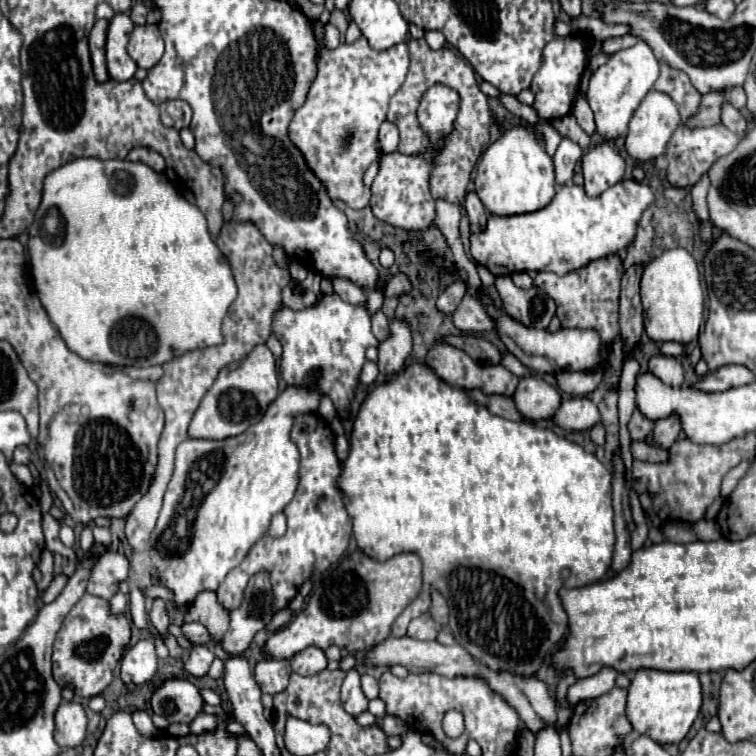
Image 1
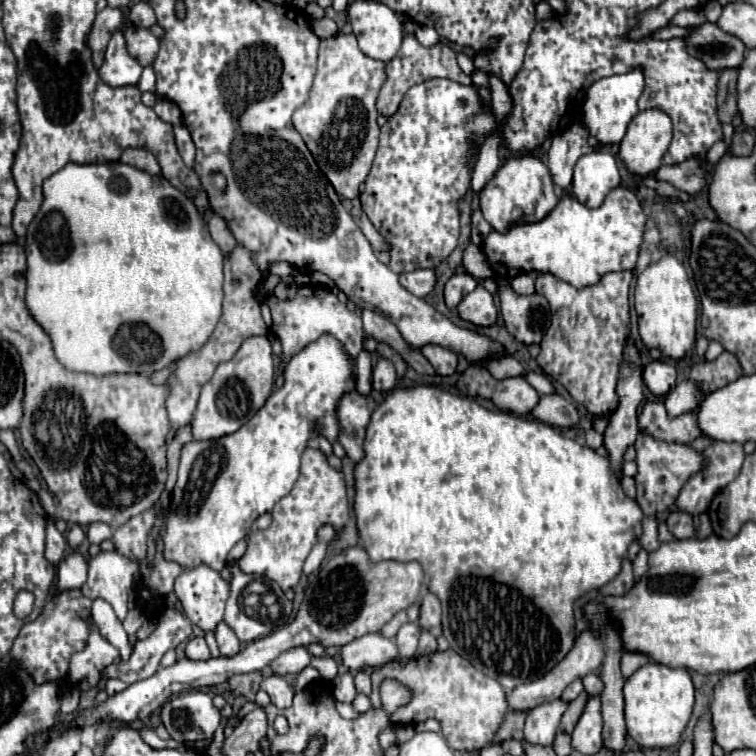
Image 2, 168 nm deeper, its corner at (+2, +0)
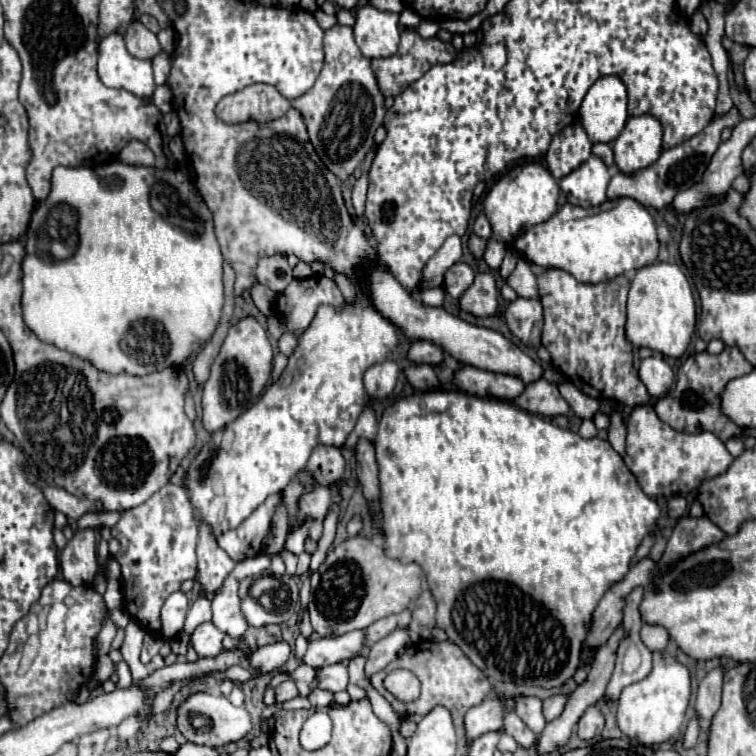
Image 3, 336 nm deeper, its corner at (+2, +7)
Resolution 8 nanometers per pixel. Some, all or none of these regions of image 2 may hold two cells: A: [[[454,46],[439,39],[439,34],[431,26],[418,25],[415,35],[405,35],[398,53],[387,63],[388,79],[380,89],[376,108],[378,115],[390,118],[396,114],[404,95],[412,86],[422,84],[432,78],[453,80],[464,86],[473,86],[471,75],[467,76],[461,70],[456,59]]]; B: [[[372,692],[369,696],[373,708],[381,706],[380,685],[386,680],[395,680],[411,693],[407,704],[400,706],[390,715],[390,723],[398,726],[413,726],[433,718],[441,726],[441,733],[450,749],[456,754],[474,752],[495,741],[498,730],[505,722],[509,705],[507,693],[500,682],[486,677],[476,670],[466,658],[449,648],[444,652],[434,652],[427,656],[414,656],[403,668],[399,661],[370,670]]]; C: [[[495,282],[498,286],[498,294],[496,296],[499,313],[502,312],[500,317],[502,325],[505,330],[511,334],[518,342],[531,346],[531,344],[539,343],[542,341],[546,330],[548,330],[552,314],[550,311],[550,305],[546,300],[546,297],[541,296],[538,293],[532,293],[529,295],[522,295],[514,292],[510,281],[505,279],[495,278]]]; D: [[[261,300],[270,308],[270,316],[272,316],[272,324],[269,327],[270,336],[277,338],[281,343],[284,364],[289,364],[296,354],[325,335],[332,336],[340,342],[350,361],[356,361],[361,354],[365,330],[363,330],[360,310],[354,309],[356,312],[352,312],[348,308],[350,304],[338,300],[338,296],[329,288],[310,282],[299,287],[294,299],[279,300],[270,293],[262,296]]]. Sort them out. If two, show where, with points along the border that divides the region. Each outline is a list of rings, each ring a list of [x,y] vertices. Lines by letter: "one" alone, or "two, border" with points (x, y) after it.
A: two, border (415, 35), (425, 46), (434, 45), (440, 40)
B: one
C: one
D: one

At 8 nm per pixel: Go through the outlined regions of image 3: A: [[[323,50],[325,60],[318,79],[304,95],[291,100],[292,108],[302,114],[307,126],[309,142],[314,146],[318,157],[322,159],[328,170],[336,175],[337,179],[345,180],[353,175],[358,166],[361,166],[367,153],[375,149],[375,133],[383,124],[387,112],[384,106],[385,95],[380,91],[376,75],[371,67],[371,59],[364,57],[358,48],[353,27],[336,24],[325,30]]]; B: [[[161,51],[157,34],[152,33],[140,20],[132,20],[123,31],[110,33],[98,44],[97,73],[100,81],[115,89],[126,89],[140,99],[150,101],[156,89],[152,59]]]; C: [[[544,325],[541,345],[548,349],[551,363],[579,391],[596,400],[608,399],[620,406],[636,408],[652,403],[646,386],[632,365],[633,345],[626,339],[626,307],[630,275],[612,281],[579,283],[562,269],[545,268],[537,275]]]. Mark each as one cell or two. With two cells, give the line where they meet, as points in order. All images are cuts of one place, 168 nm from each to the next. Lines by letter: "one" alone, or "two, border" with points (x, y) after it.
A: one
B: two, border (122, 31), (127, 50), (135, 57), (151, 60)
C: one

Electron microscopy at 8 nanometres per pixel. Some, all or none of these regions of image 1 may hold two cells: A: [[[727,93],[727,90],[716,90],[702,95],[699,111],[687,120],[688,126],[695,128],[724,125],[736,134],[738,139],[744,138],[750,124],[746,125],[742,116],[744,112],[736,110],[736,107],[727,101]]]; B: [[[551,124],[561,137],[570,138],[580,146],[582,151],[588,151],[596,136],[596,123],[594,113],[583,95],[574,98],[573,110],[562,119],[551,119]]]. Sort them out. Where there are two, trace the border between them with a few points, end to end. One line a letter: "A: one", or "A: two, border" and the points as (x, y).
A: two, border (726, 101), (720, 106), (721, 124)
B: two, border (570, 113), (575, 121), (592, 138)

